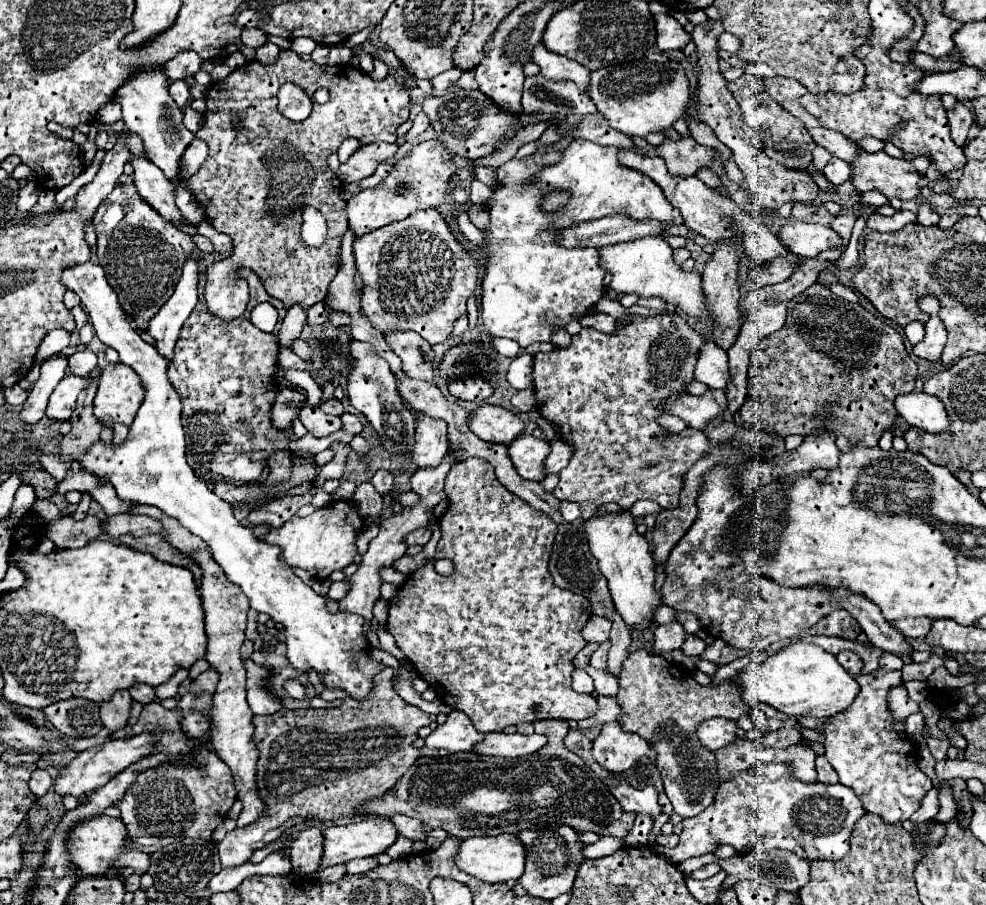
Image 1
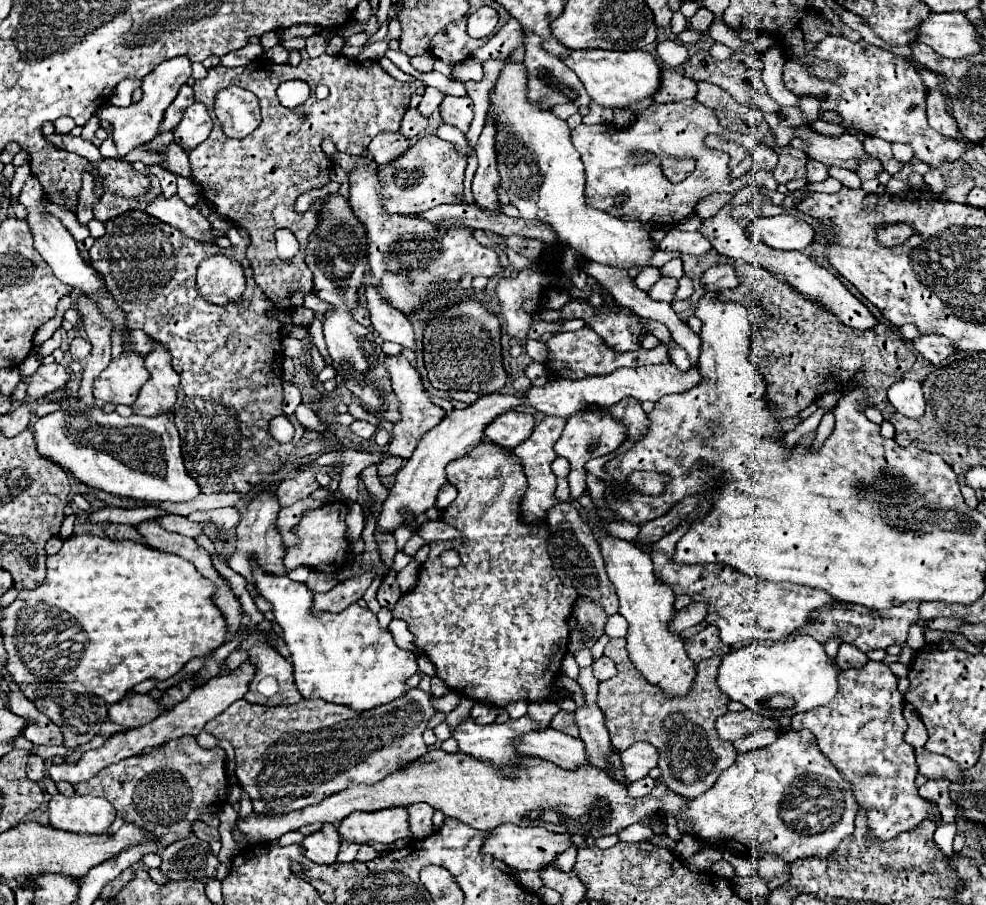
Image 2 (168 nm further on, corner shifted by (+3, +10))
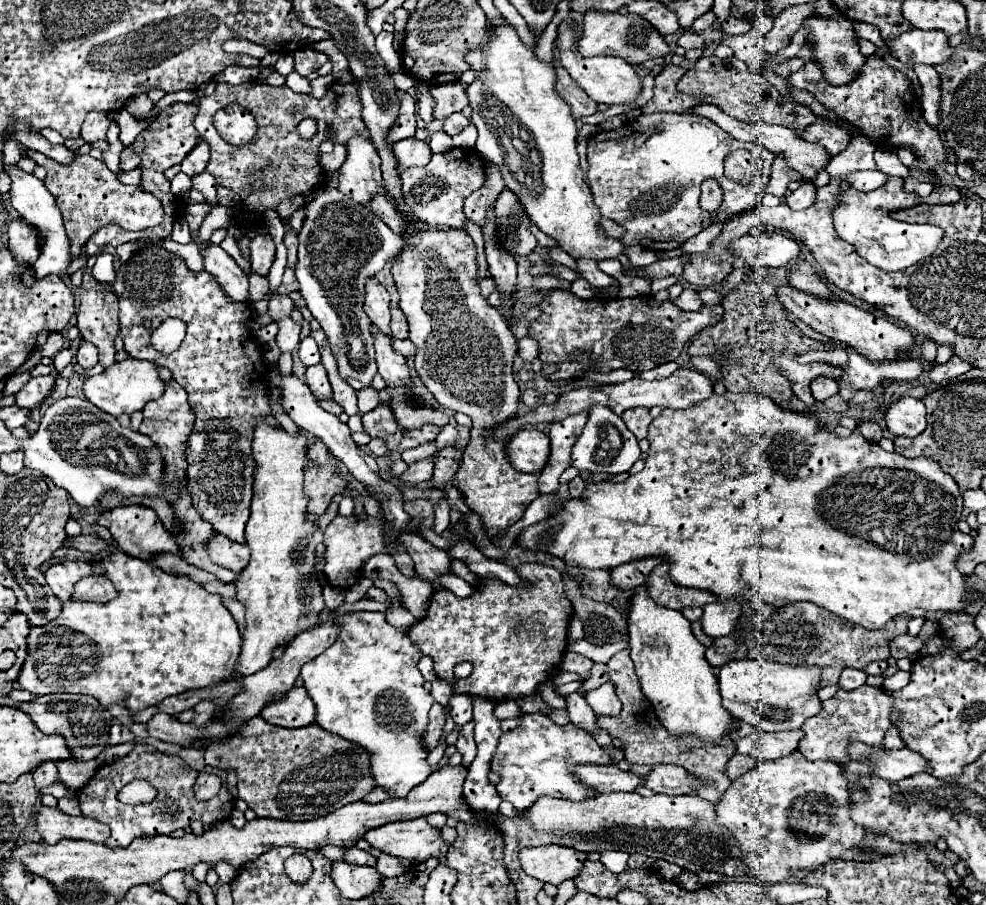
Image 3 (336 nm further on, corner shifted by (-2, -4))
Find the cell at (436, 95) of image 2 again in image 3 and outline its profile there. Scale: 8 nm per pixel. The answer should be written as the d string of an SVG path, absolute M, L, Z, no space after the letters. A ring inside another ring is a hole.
M444 83L440 87L430 87L434 99L434 119L446 119L448 115L462 111L468 103L462 83Z

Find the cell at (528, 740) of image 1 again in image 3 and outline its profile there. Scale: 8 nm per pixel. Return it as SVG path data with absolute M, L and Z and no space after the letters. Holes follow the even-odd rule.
M584 763L572 767L576 779L580 779L586 787L594 789L596 793L610 793L610 791L634 791L638 783L644 783L644 777L634 773L624 773L612 765L594 765Z

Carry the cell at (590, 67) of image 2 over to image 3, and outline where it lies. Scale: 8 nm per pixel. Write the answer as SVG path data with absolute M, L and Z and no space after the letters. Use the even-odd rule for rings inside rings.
M566 19L560 27L558 27L558 41L556 43L568 43L560 47L560 63L564 65L564 69L570 73L570 77L598 103L598 105L632 105L636 101L636 97L642 91L642 77L636 73L636 69L626 63L619 57L602 56L584 58L576 47L572 47L570 43L574 43L574 33L560 33L560 31L574 31L574 27L570 25L572 21Z

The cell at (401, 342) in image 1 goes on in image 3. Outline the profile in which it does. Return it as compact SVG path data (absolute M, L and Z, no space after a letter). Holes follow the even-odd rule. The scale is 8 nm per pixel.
M370 279L366 283L366 301L364 311L370 317L370 321L388 337L392 337L390 331L390 295L388 291L376 281Z

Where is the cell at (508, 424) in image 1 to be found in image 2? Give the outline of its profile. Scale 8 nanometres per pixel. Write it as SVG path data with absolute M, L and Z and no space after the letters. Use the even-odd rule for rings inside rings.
M507 413L503 417L497 417L491 425L485 429L485 439L497 443L499 447L513 451L521 441L529 437L529 433L535 429L535 419L529 413Z

